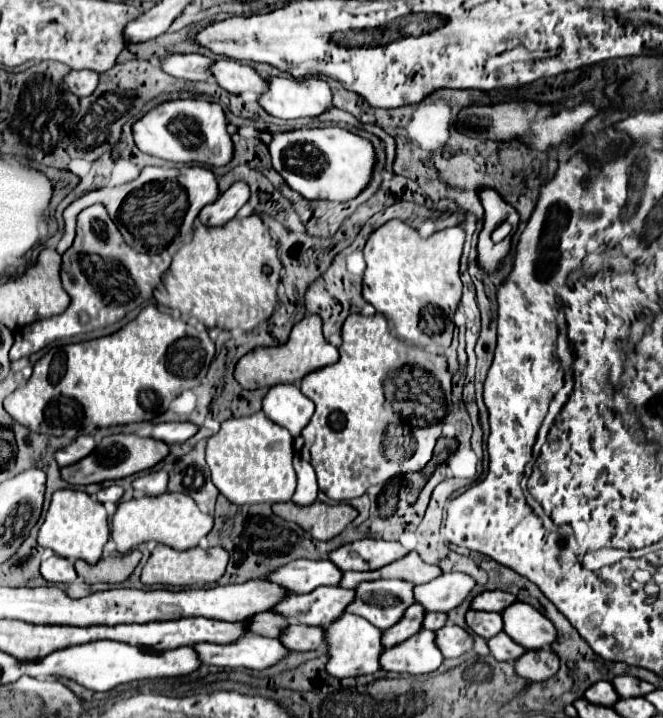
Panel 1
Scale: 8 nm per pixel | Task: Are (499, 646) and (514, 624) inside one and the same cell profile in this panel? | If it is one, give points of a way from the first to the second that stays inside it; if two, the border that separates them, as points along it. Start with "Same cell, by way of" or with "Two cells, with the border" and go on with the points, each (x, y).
Two cells, with the border (503, 631), (509, 637), (512, 637), (513, 641), (523, 645), (528, 650)

